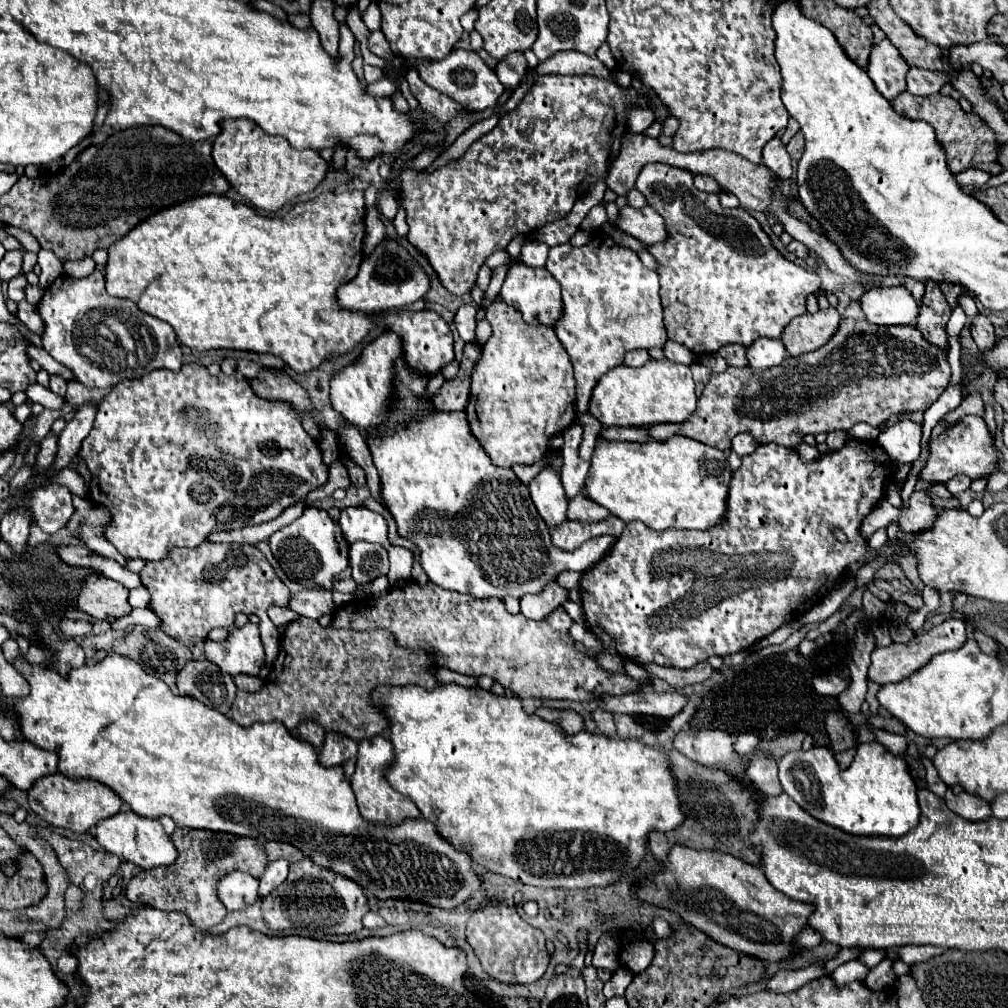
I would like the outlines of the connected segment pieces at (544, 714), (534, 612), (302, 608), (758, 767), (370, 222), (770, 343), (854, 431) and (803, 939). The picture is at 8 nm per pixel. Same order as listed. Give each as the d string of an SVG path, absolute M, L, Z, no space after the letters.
M538 707L534 713L538 717L542 717L542 719L546 719L546 721L550 721L550 723L558 723L568 735L574 735L574 733L584 729L584 721L574 709L546 709L546 707Z
M552 581L546 585L546 589L542 593L522 597L520 599L520 613L528 619L542 621L566 601L568 601L568 591L564 587L560 587L556 581Z
M324 587L322 589L302 589L302 591L294 593L286 607L308 619L320 619L322 615L326 615L334 609L330 591Z
M758 755L752 759L752 763L748 767L748 777L766 795L782 793L782 785L778 781L778 763L768 761L764 755Z
M370 207L366 213L366 239L364 239L364 253L370 253L386 235L386 229L378 217L376 207Z
M758 339L746 349L746 357L748 367L766 371L770 367L780 365L788 357L788 351L780 339Z
M856 423L854 427L850 427L848 437L850 437L850 439L860 439L860 441L876 441L878 433L880 433L880 431L878 431L876 427L872 427L872 425Z
M806 927L806 929L798 935L796 941L798 941L798 947L802 947L802 949L812 949L812 947L816 947L816 945L822 943L822 937L818 937L818 933L814 933L814 929Z

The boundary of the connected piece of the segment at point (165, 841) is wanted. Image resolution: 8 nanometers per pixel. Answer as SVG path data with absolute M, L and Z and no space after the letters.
M120 811L110 819L104 819L96 825L94 837L98 843L108 851L118 855L122 861L130 861L142 869L154 869L160 865L170 865L176 861L178 851L174 849L174 843L170 835L166 835L164 827L156 819L144 819L138 817L132 811Z

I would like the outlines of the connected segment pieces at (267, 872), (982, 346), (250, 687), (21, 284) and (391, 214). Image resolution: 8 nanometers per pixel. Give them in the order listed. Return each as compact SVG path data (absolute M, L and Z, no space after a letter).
M278 859L278 861L274 861L274 863L268 863L266 867L268 869L264 869L264 873L262 873L262 877L258 879L260 881L260 897L266 897L272 889L276 889L284 879L286 879L286 875L288 875L288 861L286 859Z
M978 315L974 321L972 321L972 339L976 341L980 353L984 353L986 349L990 349L994 343L996 343L996 335L994 335L994 327L990 323L990 319L986 315Z
M236 675L234 677L238 689L246 689L246 691L258 691L262 687L262 679L260 677L250 677L250 675Z
M20 273L18 277L14 277L10 283L8 283L8 297L14 299L16 303L24 299L24 289L26 289L28 281L26 281L26 275Z
M384 193L382 199L380 199L380 209L382 209L382 213L384 213L388 219L394 219L394 217L396 217L396 211L398 211L396 197L394 197L392 193Z

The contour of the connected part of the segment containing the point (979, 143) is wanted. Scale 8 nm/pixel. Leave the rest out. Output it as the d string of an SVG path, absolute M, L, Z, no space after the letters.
M904 91L896 99L892 99L892 107L908 119L924 119L934 127L936 139L942 143L946 151L948 167L952 169L952 173L960 173L970 167L984 169L992 175L998 175L1002 171L1002 165L998 163L998 145L996 145L992 129L976 113L966 113L956 99L944 97L944 95L918 97Z

